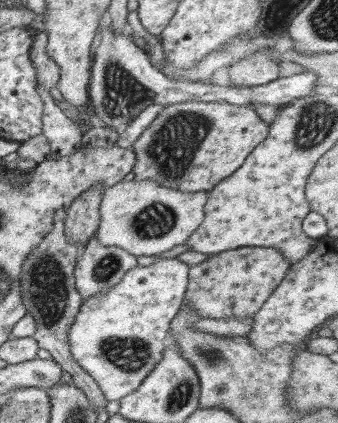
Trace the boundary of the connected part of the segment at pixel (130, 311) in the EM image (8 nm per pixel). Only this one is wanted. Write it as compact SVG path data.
M175 258L145 267L135 265L105 293L81 302L67 331L68 348L72 359L99 386L107 402L133 393L159 361L168 325L182 303L188 269Z

